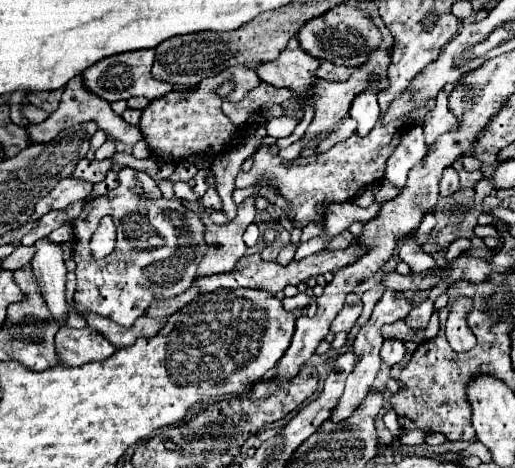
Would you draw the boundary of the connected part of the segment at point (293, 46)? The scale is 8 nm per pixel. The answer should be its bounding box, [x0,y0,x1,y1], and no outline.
[255,37,319,93]

